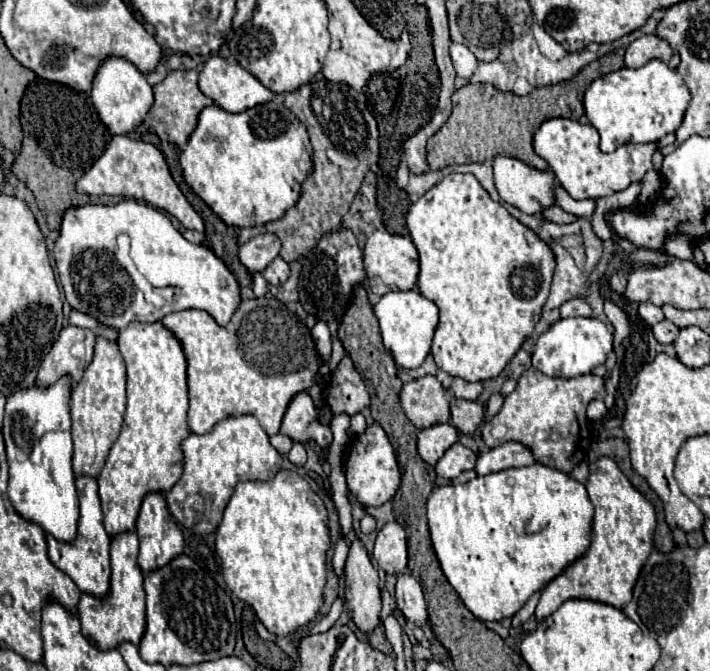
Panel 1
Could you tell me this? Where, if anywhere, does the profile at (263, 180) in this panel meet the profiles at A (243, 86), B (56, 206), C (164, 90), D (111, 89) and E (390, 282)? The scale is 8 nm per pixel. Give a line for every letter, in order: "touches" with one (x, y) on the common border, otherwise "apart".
A: touches (242, 111)
B: apart
C: touches (196, 124)
D: apart
E: apart

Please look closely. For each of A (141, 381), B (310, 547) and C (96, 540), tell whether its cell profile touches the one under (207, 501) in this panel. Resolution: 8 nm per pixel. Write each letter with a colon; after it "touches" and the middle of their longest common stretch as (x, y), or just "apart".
A: touches (182, 465)
B: touches (235, 488)
C: apart

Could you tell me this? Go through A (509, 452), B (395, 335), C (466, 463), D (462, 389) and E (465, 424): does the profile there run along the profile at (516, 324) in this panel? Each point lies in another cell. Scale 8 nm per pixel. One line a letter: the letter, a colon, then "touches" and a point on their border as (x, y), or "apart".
A: apart
B: touches (438, 315)
C: apart
D: touches (467, 380)
E: apart

